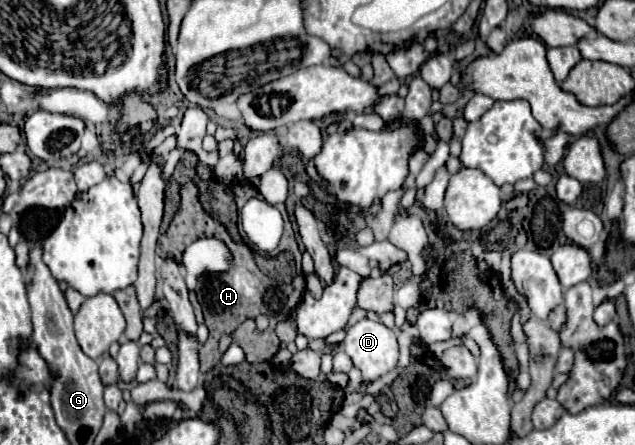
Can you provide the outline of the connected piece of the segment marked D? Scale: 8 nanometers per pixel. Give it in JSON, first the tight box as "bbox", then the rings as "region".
{"bbox":[345,319,399,381],"region":[[[361,319],[345,335],[345,353],[361,371],[365,381],[375,381],[393,371],[399,361],[395,331],[379,321]]]}

